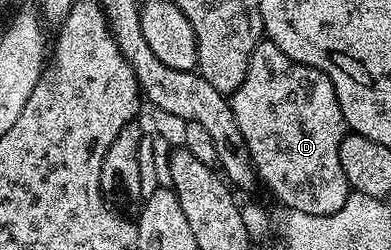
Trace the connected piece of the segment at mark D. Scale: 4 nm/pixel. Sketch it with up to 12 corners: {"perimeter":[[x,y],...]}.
{"perimeter":[[253,48],[229,106],[277,203],[331,215],[351,190],[323,71]]}

